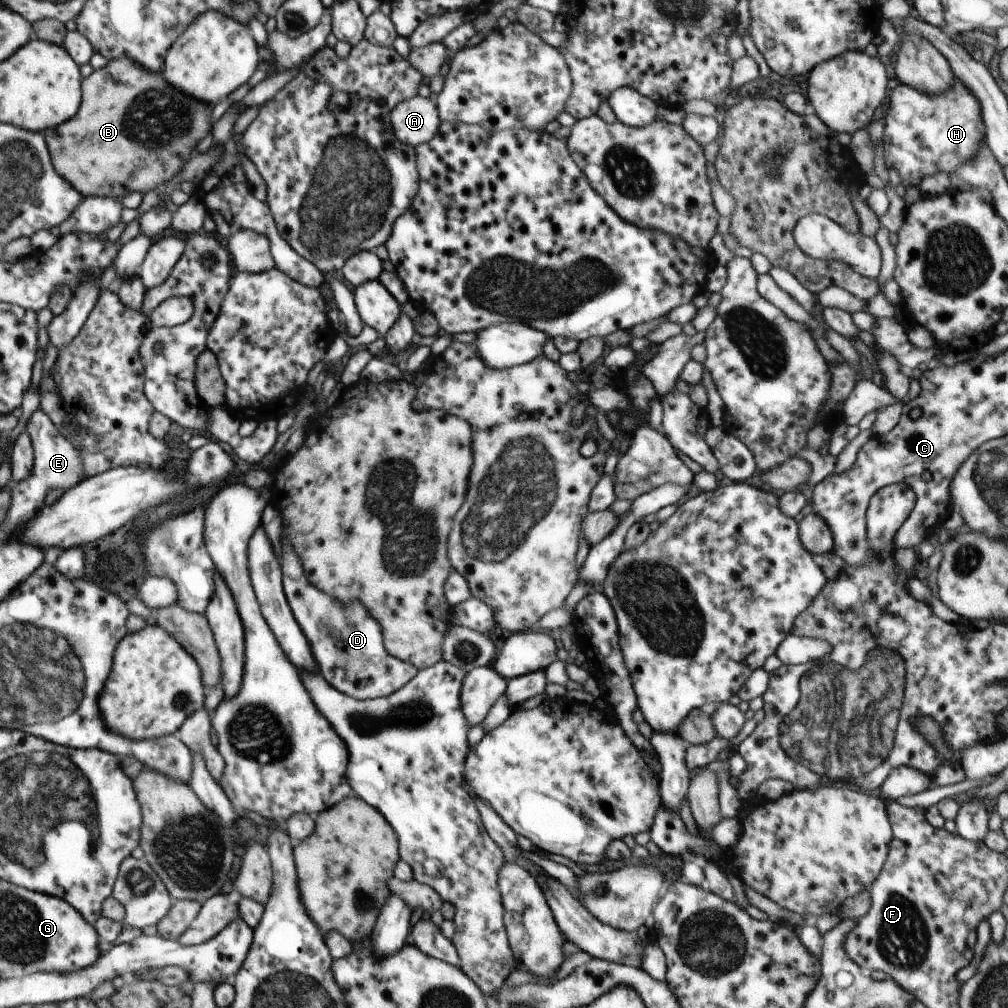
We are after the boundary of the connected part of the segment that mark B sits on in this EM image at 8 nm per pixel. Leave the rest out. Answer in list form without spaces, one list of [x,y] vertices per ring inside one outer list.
[[[109,60],[106,66],[84,77],[86,93],[80,112],[55,129],[45,130],[51,147],[55,170],[84,197],[126,196],[130,190],[152,190],[156,184],[168,182],[190,160],[192,150],[208,134],[208,106],[168,84],[162,74],[148,72],[130,60]]]

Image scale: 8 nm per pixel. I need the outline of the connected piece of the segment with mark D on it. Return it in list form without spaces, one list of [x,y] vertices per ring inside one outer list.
[[[283,529],[280,532],[280,542],[284,594],[302,634],[310,644],[312,656],[318,663],[318,670],[324,680],[342,694],[352,696],[356,700],[387,697],[406,686],[420,670],[414,664],[402,662],[400,658],[388,654],[384,646],[384,630],[378,620],[368,614],[366,606],[360,600],[344,604],[312,586]]]

